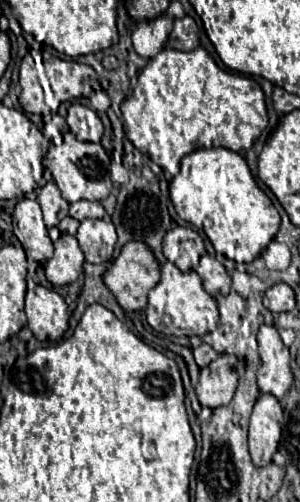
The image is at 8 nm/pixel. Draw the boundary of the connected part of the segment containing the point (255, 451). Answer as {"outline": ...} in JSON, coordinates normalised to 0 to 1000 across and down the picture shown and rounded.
{"outline":[[[870,785],[850,801],[830,845],[830,900],[857,928],[903,920],[903,908],[923,896],[937,873],[937,837],[937,801],[903,785]]]}

